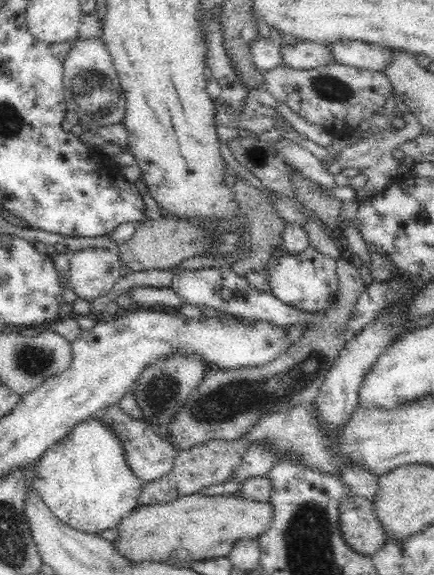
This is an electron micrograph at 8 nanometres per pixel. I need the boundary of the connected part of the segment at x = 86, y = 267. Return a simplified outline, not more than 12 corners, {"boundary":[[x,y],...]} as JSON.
{"boundary":[[107,249],[70,255],[77,299],[107,295],[122,277],[122,260]]}

